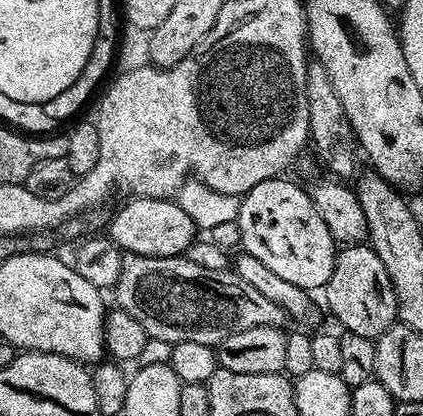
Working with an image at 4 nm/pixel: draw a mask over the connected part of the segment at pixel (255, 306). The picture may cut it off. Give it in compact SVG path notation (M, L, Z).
M126 253L122 259L120 275L112 290L113 296L118 296L117 308L128 311L140 327L144 327L147 338L173 343L176 341L191 341L192 343L204 343L211 347L217 345L228 335L236 331L246 331L248 327L260 327L261 325L287 324L286 312L272 299L260 295L256 287L244 283L233 272L223 271L217 273L211 269L205 269L200 263L189 261L185 255L180 257L149 257L148 255L136 255Z

